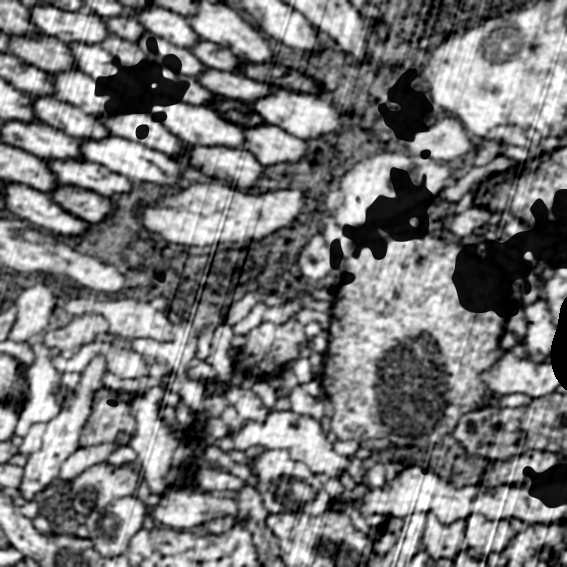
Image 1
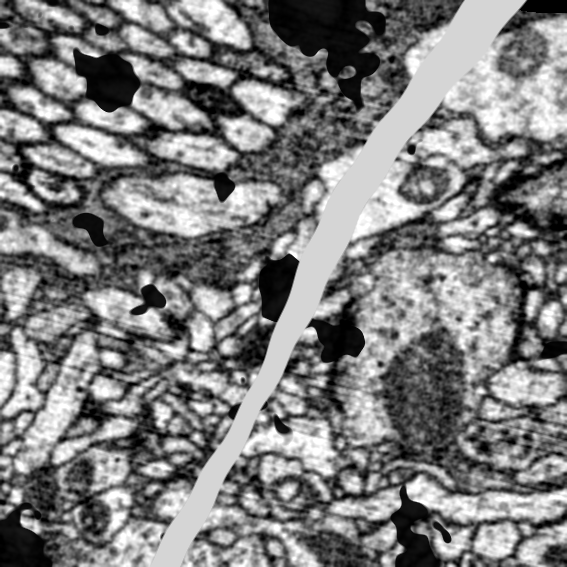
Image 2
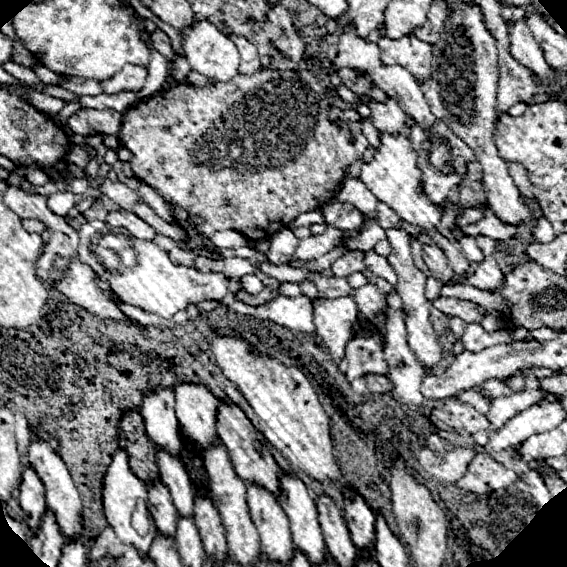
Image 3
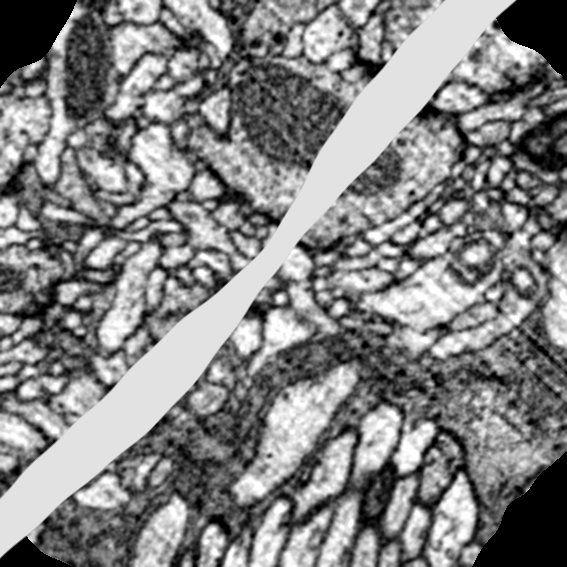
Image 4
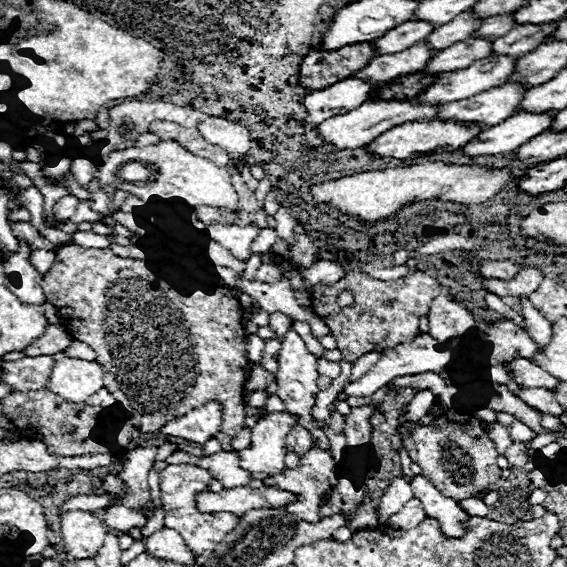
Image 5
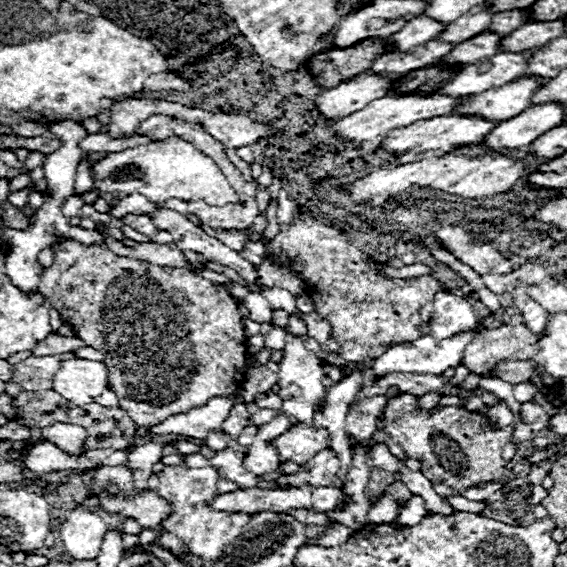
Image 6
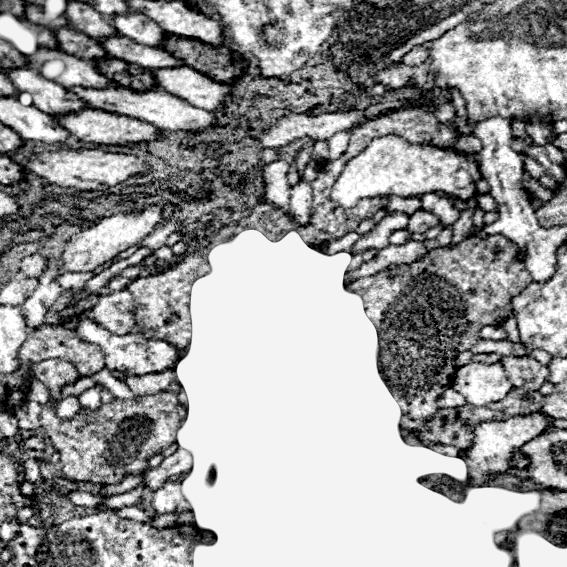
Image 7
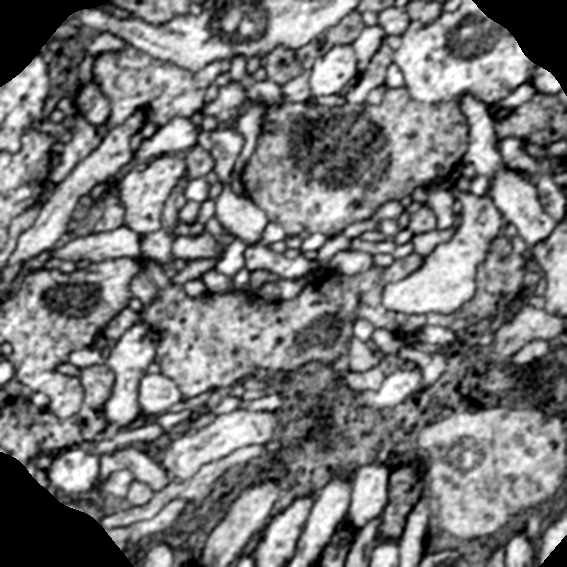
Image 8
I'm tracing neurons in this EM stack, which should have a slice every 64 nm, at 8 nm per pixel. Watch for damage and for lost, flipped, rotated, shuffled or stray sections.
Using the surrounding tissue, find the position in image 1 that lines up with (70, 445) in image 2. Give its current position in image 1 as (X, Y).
(84, 454)

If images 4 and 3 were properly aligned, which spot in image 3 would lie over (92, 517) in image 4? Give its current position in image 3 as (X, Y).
(490, 502)

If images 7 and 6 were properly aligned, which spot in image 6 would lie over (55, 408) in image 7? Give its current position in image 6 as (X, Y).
(511, 408)

